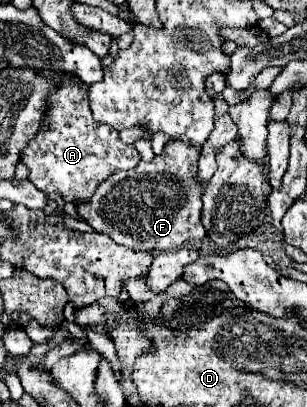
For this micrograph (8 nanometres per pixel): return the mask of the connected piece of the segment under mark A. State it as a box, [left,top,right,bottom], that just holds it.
[21,80,141,200]

